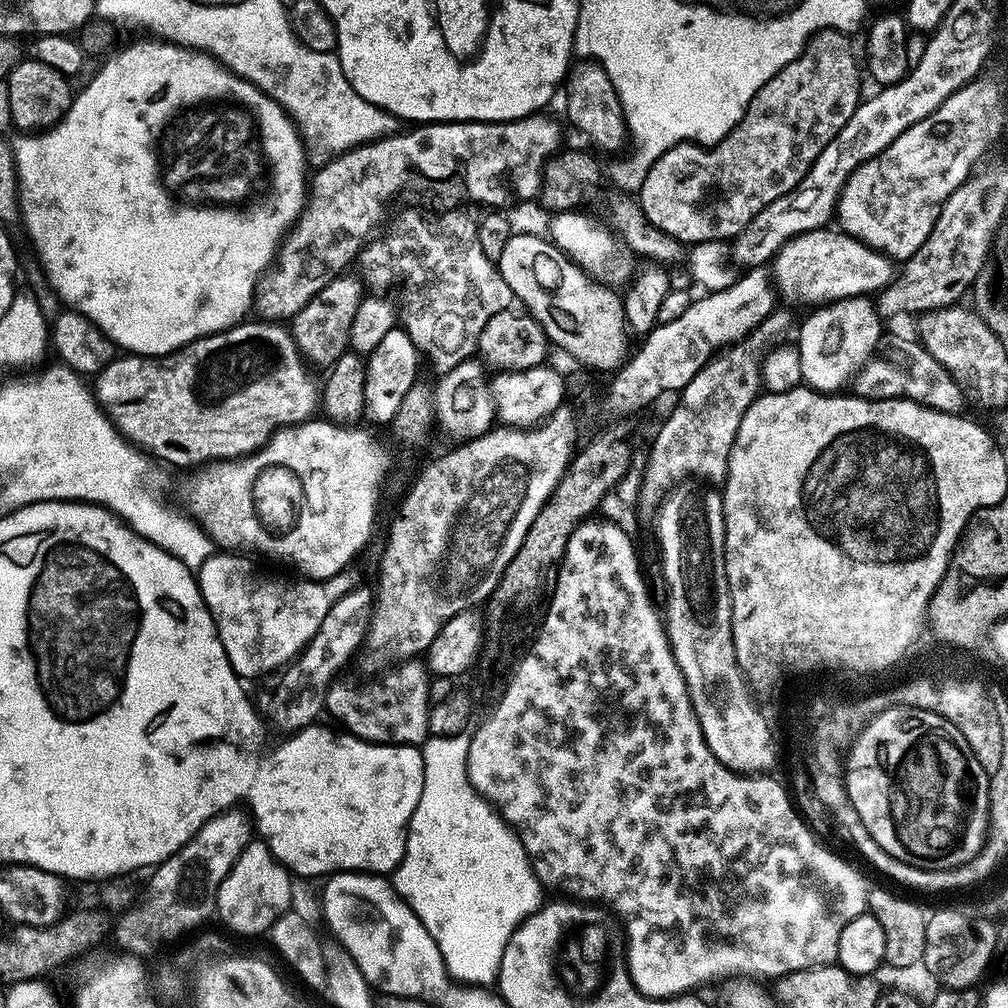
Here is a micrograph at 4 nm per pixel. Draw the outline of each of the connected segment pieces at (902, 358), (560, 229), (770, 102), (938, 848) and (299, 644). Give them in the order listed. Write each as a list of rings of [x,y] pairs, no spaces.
[[[884,334],[876,344],[876,351],[864,361],[850,380],[851,395],[860,396],[863,400],[913,400],[933,408],[939,412],[961,411],[960,406],[965,405],[965,399],[960,393],[960,388],[954,382],[950,373],[924,349],[923,344],[915,339],[907,340],[904,336],[889,336]]]
[[[573,210],[570,212],[558,212],[551,217],[552,219],[552,234],[550,240],[561,249],[573,261],[579,265],[587,275],[593,277],[601,284],[609,286],[627,285],[631,281],[636,265],[634,266],[632,259],[634,253],[621,239],[619,235],[607,223],[599,224],[592,216],[583,216],[583,211]]]
[[[821,28],[804,45],[804,49],[799,58],[794,62],[790,62],[782,70],[778,70],[778,74],[774,74],[774,78],[770,78],[770,82],[766,82],[766,86],[762,86],[758,90],[758,94],[754,94],[754,98],[750,102],[750,106],[746,110],[744,117],[717,144],[701,146],[699,144],[685,142],[675,144],[670,150],[666,150],[666,154],[662,154],[654,162],[654,166],[650,166],[650,170],[646,174],[646,178],[642,182],[638,193],[638,203],[644,211],[644,218],[654,228],[657,228],[666,235],[672,236],[684,246],[693,246],[698,243],[704,243],[707,240],[728,242],[737,236],[750,220],[764,207],[768,206],[770,202],[774,202],[776,198],[780,198],[788,191],[794,190],[802,182],[803,176],[810,170],[813,162],[818,158],[818,154],[822,154],[822,150],[834,138],[834,134],[838,134],[838,130],[842,130],[842,126],[846,126],[846,122],[850,122],[850,114],[854,114],[854,110],[860,105],[862,99],[862,93],[860,93],[860,72],[862,76],[862,68],[858,60],[858,65],[856,65],[856,60],[852,57],[852,44],[848,40],[851,39],[836,28]]]
[[[897,704],[896,707],[873,716],[863,732],[856,737],[856,741],[853,742],[846,756],[844,782],[848,788],[849,800],[853,804],[854,810],[857,811],[858,824],[870,832],[874,842],[886,854],[893,855],[894,858],[908,863],[910,867],[929,868],[937,872],[943,868],[957,868],[970,862],[978,854],[980,847],[984,845],[984,839],[988,836],[989,775],[986,770],[982,770],[982,762],[978,762],[978,758],[974,758],[974,754],[970,750],[970,742],[966,742],[966,738],[962,738],[962,730],[958,730],[958,726],[946,722],[946,718],[942,718],[930,710],[907,708],[904,704]]]
[[[217,551],[199,568],[198,583],[230,666],[237,676],[248,681],[267,672],[275,673],[295,660],[318,634],[322,618],[340,600],[341,593],[318,580],[271,576],[244,556]]]

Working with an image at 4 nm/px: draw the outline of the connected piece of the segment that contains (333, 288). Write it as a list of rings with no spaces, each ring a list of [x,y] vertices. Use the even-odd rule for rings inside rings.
[[[345,274],[331,280],[317,296],[306,302],[306,306],[302,306],[302,310],[298,310],[298,314],[290,321],[292,338],[300,349],[301,357],[309,365],[321,364],[321,369],[327,370],[334,362],[338,362],[338,358],[342,358],[344,352],[349,351],[350,325],[354,322],[355,311],[366,295],[365,285],[353,276]]]

